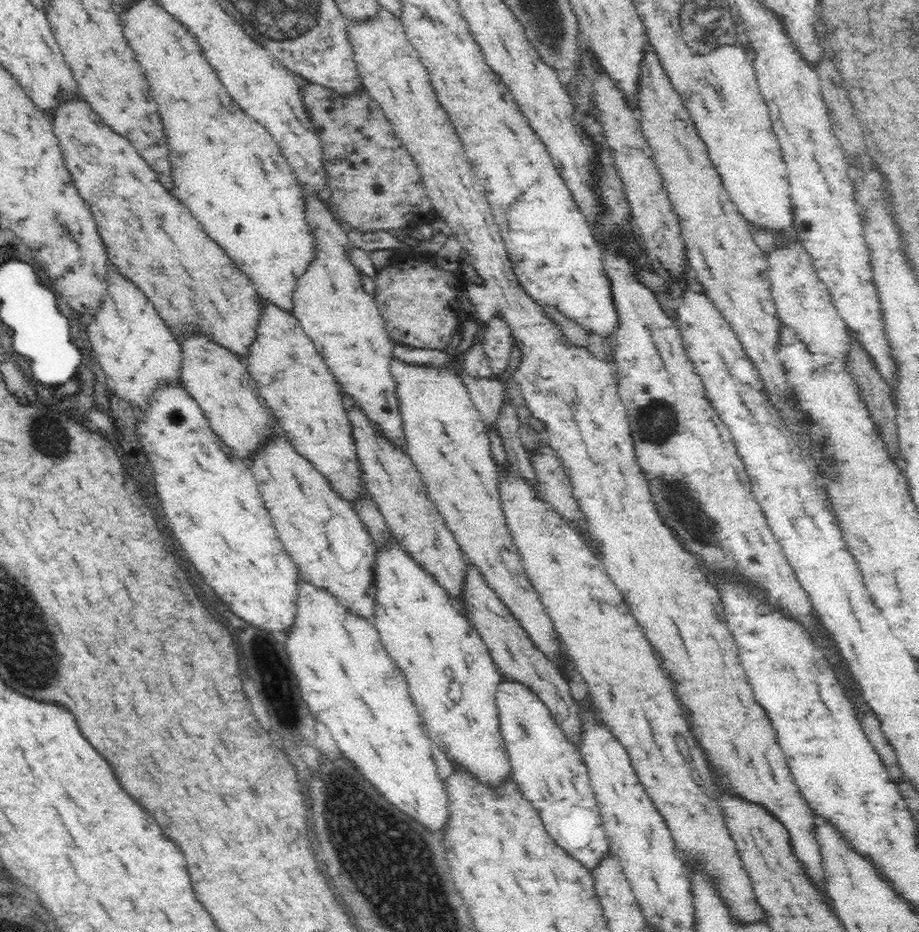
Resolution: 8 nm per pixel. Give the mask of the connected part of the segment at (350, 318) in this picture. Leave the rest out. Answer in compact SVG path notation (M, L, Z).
M299 179L298 187L302 191L304 221L312 235L312 260L297 278L291 310L308 336L312 336L316 348L320 348L320 356L324 356L332 374L342 382L344 394L348 392L353 396L384 434L404 449L394 379L388 364L393 356L393 344L386 321L379 312L375 296L364 289L364 274L351 259L351 250L355 247L326 207L326 200Z

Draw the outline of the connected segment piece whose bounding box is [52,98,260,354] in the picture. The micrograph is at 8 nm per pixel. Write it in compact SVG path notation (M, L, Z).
M62 100L54 108L54 112L52 132L58 138L62 158L82 200L92 210L98 234L102 236L102 242L108 250L108 258L124 276L128 276L142 288L142 292L156 304L156 310L160 312L160 316L164 316L164 320L168 320L174 332L196 324L202 328L202 332L206 332L206 336L212 336L216 342L238 354L246 354L256 336L254 328L260 310L260 297L253 282L246 275L234 278L236 270L238 274L240 271L226 256L226 252L218 244L208 240L208 236L198 236L198 230L202 230L202 226L190 214L190 210L158 182L156 172L138 154L134 144L128 138L112 132L84 100Z

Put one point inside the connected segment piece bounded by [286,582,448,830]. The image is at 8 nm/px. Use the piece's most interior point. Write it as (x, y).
(348, 680)

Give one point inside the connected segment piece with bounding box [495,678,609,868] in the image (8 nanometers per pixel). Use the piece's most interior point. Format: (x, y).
(548, 767)

